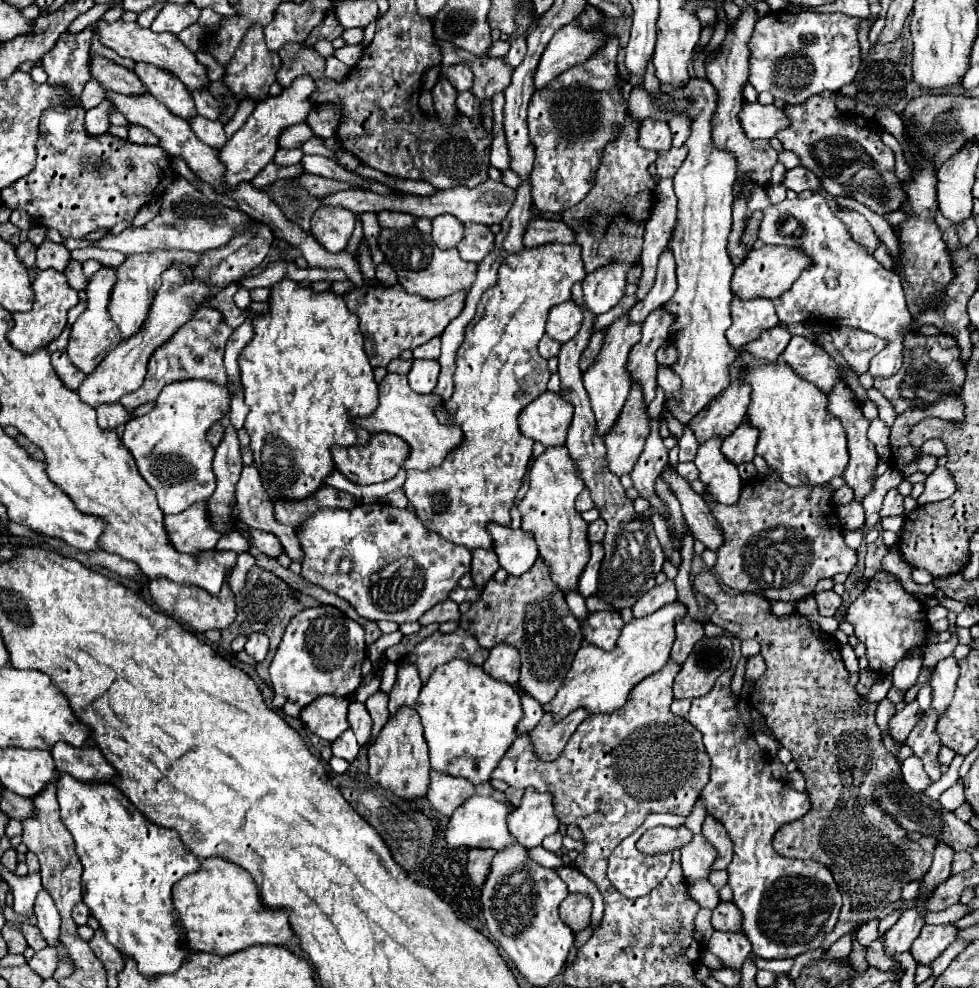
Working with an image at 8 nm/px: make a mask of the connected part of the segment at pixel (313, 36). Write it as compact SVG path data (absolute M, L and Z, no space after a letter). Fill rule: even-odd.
M328 12L328 16L310 32L310 36L308 36L308 40L306 40L306 44L308 46L312 46L318 38L328 38L328 40L334 40L334 38L338 38L338 36L342 36L342 32L344 32L344 28L340 26L340 22L336 20L336 16L334 14L330 14Z

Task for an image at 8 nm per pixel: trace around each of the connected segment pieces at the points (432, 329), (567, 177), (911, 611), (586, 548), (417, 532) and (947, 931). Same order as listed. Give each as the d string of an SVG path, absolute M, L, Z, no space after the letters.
M398 284L392 288L354 288L344 296L348 308L360 318L360 332L364 334L366 354L372 366L386 366L390 360L398 358L402 350L414 350L416 346L442 336L444 328L462 312L466 294L456 292L456 296L448 296L444 300L424 300L420 296L410 296Z
M606 34L604 44L594 52L594 56L590 56L584 64L576 64L572 70L562 72L546 88L534 92L530 100L528 136L536 150L534 170L530 174L530 186L532 186L532 202L542 214L544 212L560 214L586 198L588 190L594 184L594 174L600 166L602 150L606 142L610 142L616 136L616 126L624 122L626 102L622 100L622 92L616 86L616 76L618 76L616 54L618 54L618 36Z
M876 572L866 590L848 606L846 622L854 626L856 638L866 646L870 670L878 674L890 674L910 650L924 648L928 640L926 608L918 602L916 596L902 588L894 574L888 572Z
M566 446L546 448L546 452L534 460L528 494L518 506L522 514L522 530L532 534L532 538L536 540L540 556L552 568L552 580L562 592L578 588L580 572L590 560L590 544L586 530L588 524L574 510L574 500L582 490L584 482L578 476L574 460L570 458Z
M382 502L356 504L350 510L322 508L316 516L308 516L308 520L304 520L304 524L296 528L296 534L304 548L300 576L344 598L366 620L388 618L396 624L416 622L434 604L444 602L458 586L458 580L470 572L468 548L448 544L448 540L436 536L436 532L428 532L414 512L406 508L400 510L390 504L382 506Z
M942 924L942 926L924 926L920 936L910 948L912 958L918 964L930 964L934 962L954 940L956 940L958 928L954 924Z

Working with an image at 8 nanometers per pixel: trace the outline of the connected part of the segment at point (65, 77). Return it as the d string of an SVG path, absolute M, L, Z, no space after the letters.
M84 28L78 34L60 36L56 46L46 52L40 60L42 68L48 72L48 82L52 86L64 86L70 92L70 100L64 102L66 108L76 106L82 94L82 88L90 80L88 56L90 56L92 28Z

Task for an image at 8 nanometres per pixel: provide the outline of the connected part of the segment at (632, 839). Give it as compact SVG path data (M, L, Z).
M650 814L646 818L646 822L634 832L630 834L620 846L614 848L614 852L610 854L610 864L608 864L608 880L612 882L612 886L626 898L640 898L646 896L650 890L654 890L668 874L672 864L672 854L662 853L652 856L642 854L640 850L636 850L636 840L646 832L646 828L654 828L654 826L678 826L684 822L684 816L676 816L676 814Z

